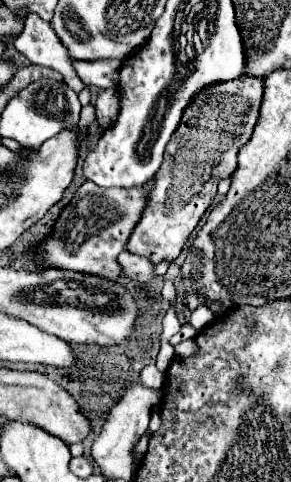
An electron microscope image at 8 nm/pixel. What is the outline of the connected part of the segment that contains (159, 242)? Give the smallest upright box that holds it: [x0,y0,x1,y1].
[128,85,262,263]

